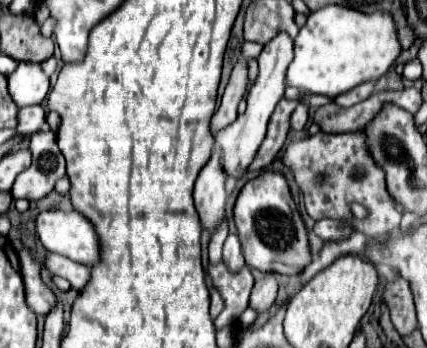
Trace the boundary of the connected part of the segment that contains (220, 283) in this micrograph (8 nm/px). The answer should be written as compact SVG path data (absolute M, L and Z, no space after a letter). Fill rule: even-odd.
M219 262L207 266L207 276L211 280L211 286L221 294L225 304L215 320L215 326L223 328L235 324L237 316L247 308L247 300L255 284L251 268L243 266L239 272L233 272L231 268L227 268L225 262Z

